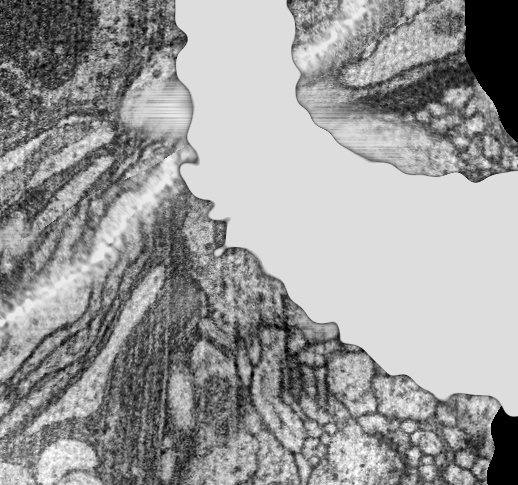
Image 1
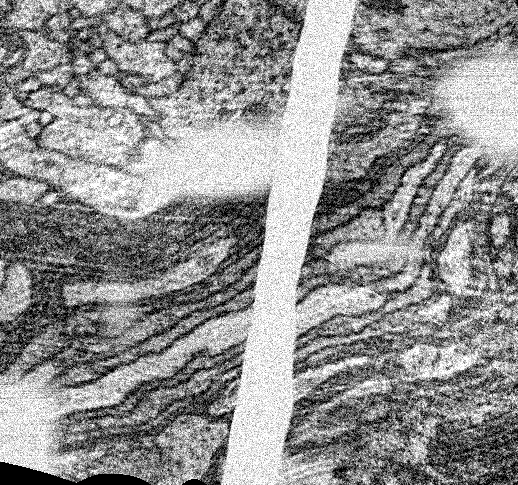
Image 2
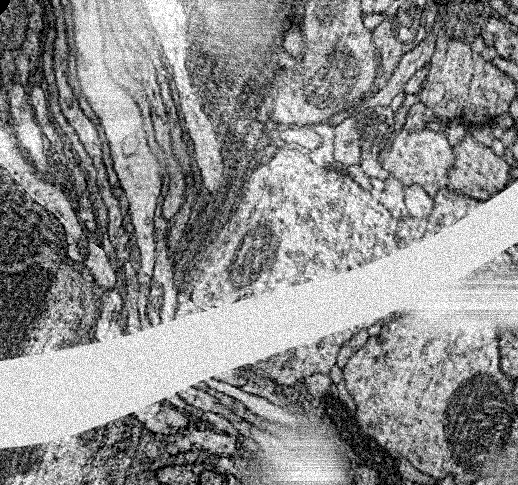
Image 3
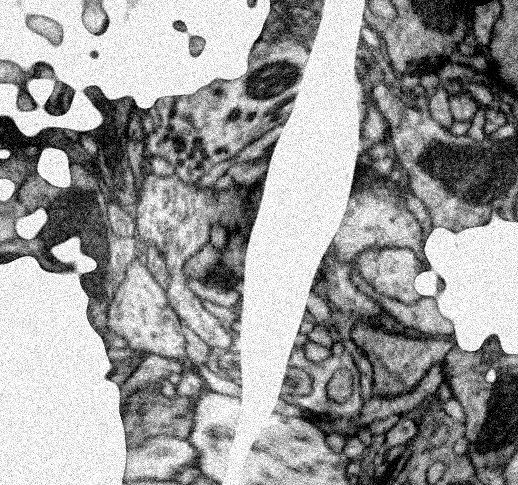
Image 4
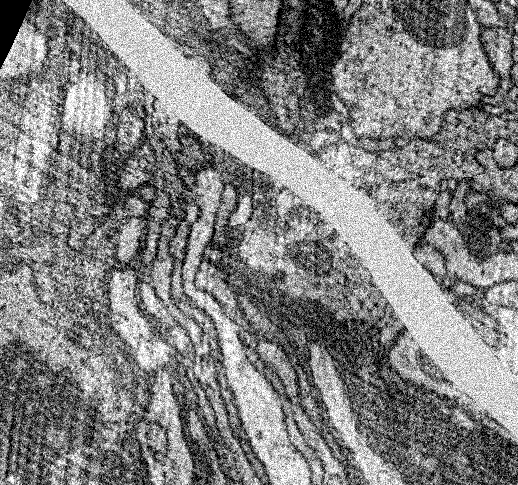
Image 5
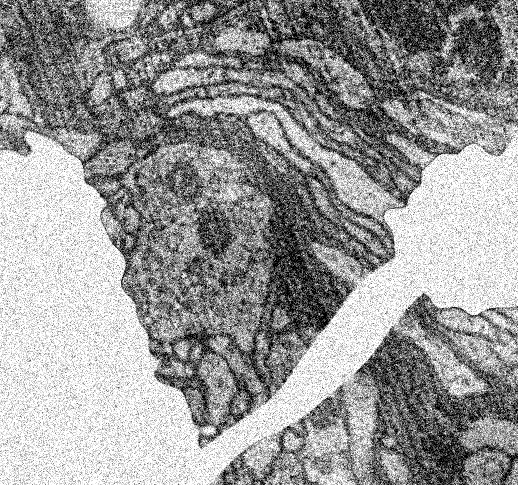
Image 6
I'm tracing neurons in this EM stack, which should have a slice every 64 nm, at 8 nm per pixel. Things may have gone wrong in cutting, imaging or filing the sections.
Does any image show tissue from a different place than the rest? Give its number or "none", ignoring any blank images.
4

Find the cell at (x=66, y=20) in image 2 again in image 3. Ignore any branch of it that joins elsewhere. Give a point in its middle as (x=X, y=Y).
(x=418, y=80)

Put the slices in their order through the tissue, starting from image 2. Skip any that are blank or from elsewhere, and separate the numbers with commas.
2, 6, 1, 5, 3

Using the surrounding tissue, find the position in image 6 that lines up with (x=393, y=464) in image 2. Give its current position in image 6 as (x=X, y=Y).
(x=482, y=75)

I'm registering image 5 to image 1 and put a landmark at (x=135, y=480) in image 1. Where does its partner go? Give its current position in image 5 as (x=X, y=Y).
(x=475, y=459)

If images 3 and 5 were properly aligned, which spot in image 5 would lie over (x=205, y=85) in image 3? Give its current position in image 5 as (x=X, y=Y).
(x=369, y=419)

